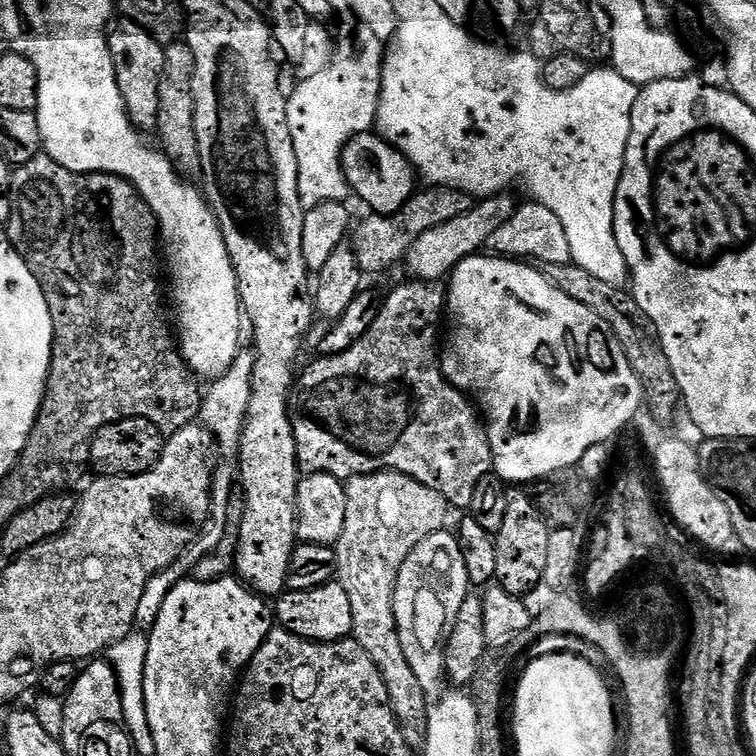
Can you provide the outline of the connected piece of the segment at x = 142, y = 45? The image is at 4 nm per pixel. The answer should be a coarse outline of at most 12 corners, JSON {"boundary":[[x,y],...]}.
{"boundary":[[131,18],[107,33],[133,126],[155,129],[165,45]]}

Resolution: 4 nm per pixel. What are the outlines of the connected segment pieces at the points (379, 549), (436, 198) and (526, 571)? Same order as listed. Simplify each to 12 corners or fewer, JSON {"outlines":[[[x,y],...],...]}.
{"outlines":[[[400,472],[346,481],[334,545],[352,635],[378,666],[404,739],[429,693],[394,618],[402,562],[445,531],[442,494]],[[428,186],[392,216],[368,214],[354,247],[361,272],[401,263],[416,239],[466,214],[473,197]],[[508,488],[494,534],[495,583],[521,598],[541,587],[549,525],[533,497]]]}

